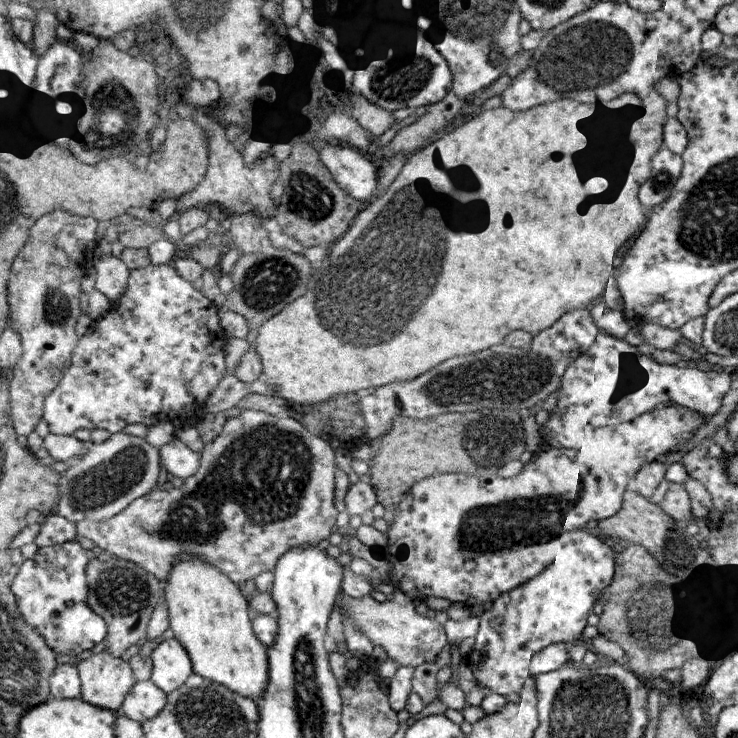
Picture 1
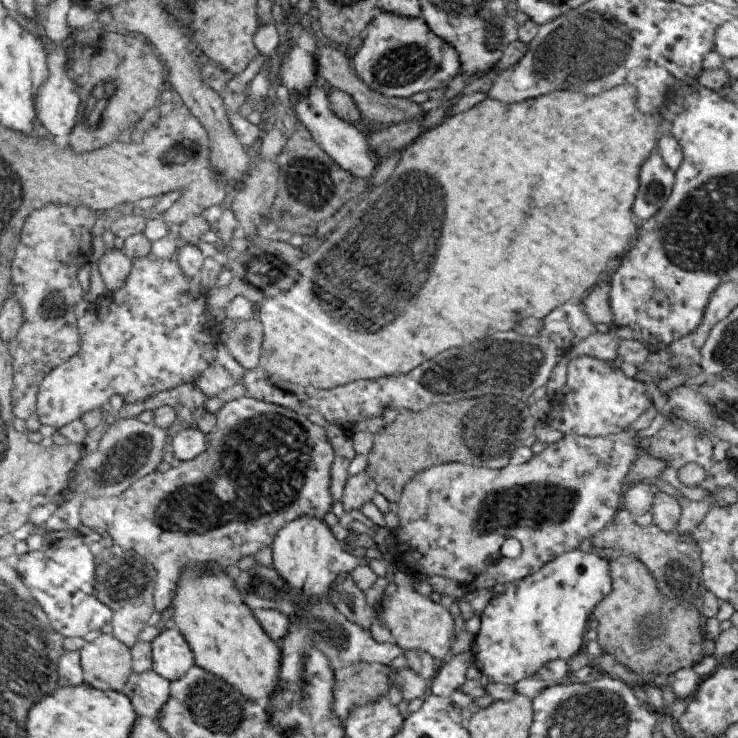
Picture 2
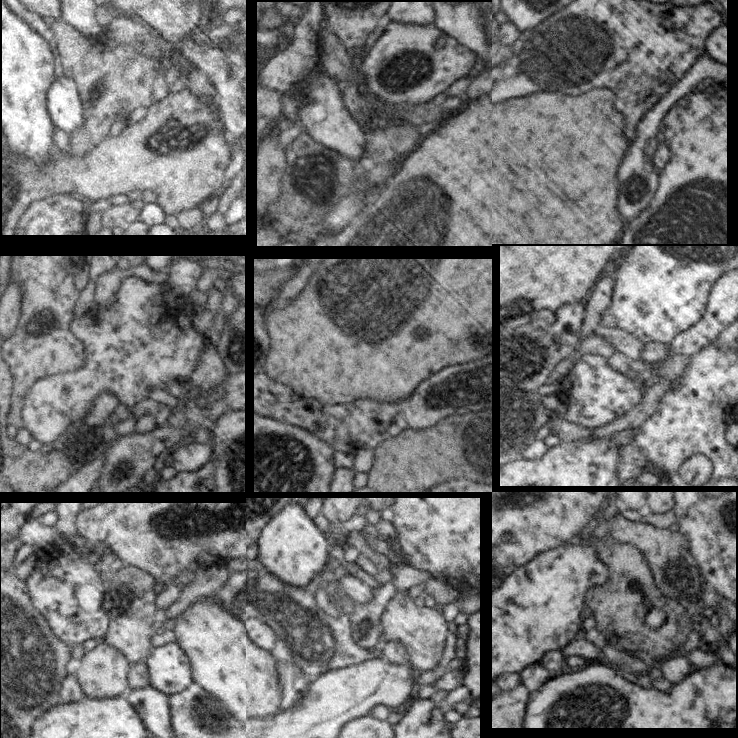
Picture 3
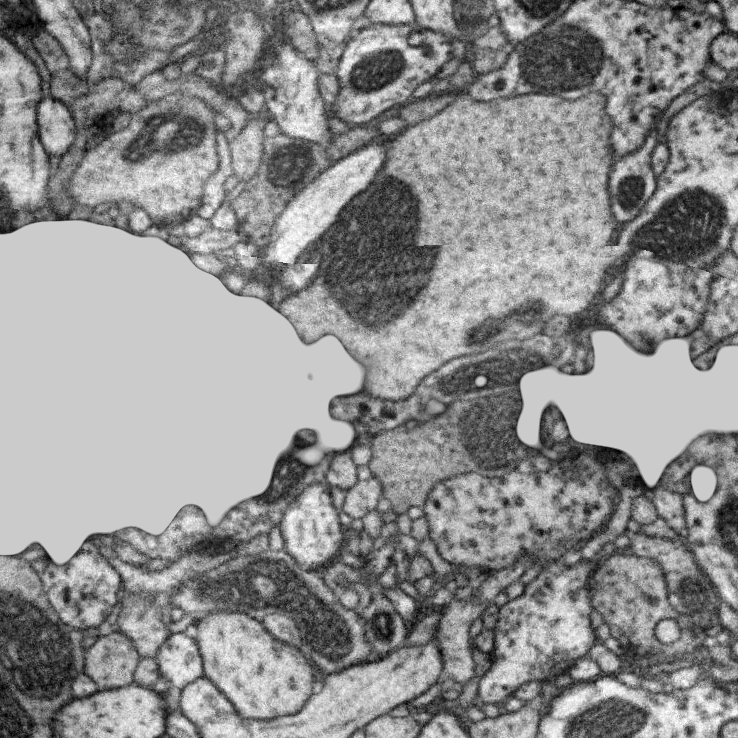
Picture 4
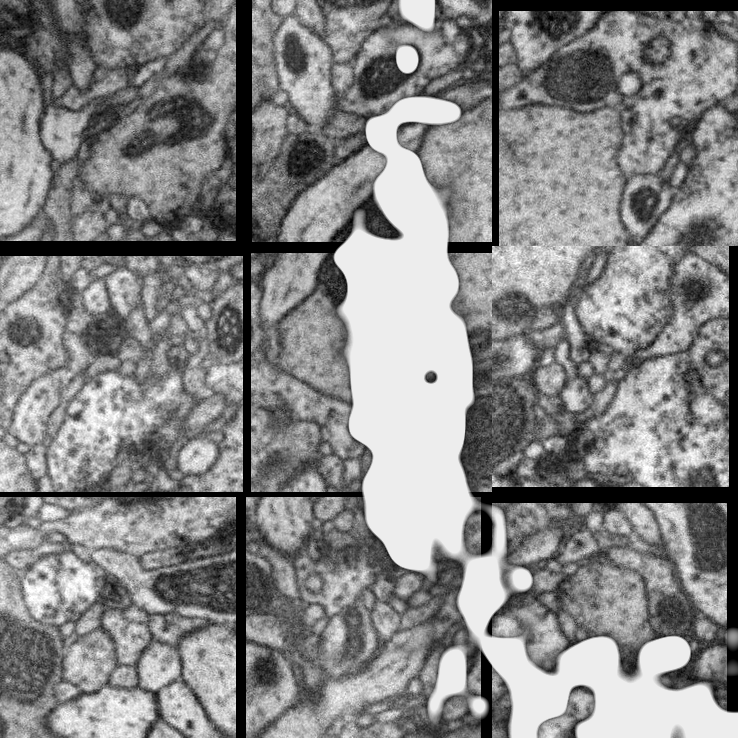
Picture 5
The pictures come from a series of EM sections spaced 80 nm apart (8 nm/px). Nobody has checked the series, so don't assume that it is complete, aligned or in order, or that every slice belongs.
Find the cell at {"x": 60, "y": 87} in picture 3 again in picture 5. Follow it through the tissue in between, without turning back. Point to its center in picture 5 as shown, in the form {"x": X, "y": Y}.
{"x": 63, "y": 131}

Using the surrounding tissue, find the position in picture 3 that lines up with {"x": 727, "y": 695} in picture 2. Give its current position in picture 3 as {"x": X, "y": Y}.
{"x": 725, "y": 685}

